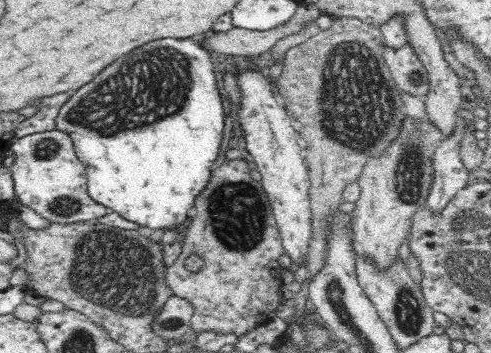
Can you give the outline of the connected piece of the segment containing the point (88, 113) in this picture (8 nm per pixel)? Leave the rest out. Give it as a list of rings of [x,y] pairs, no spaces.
[[[197,37],[187,39],[159,39],[153,43],[147,43],[129,55],[117,59],[111,63],[105,71],[101,71],[91,83],[83,85],[65,105],[62,105],[55,120],[55,129],[69,135],[74,143],[77,158],[85,165],[87,175],[88,194],[91,199],[120,215],[147,233],[154,231],[173,231],[183,225],[189,219],[190,213],[195,205],[196,199],[205,191],[209,185],[214,161],[219,157],[223,131],[225,131],[225,107],[223,97],[219,93],[215,71],[213,71],[213,60],[204,49],[196,43]]]

